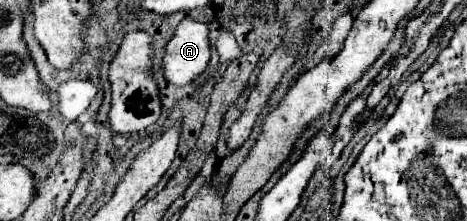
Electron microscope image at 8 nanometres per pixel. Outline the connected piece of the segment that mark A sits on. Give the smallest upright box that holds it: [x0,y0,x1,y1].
[164,21,210,85]

